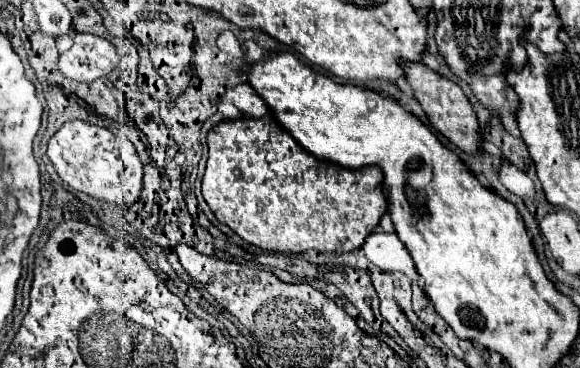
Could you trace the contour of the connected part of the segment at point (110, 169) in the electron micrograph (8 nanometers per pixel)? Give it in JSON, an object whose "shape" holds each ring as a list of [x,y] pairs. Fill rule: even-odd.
{"shape":[[[67,121],[49,139],[47,157],[59,177],[75,191],[119,205],[133,205],[139,201],[143,187],[143,165],[127,137],[113,135],[105,127],[97,127],[85,121]]]}

